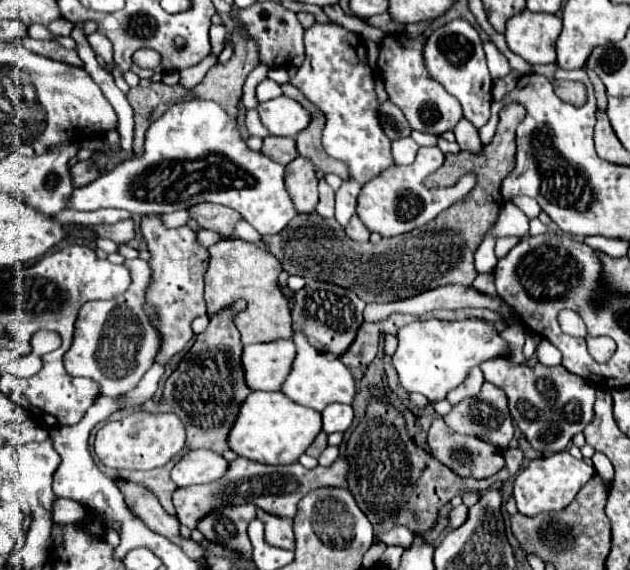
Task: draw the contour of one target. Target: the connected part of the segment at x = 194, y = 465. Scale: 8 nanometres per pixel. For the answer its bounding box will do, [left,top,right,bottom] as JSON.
[171,449,227,487]

